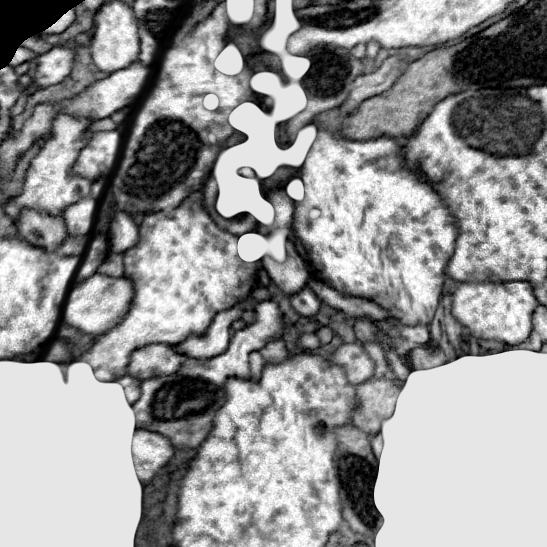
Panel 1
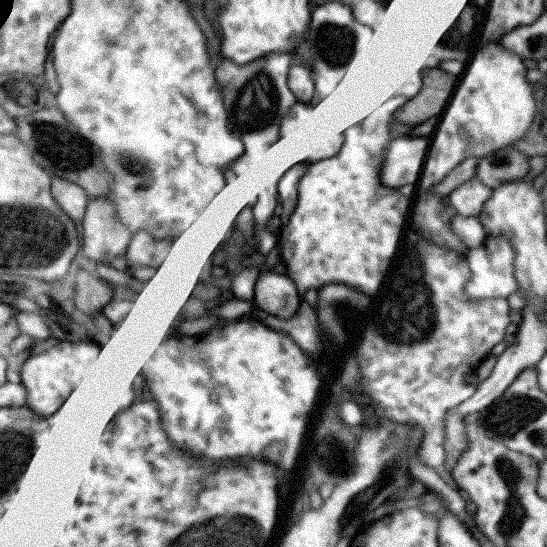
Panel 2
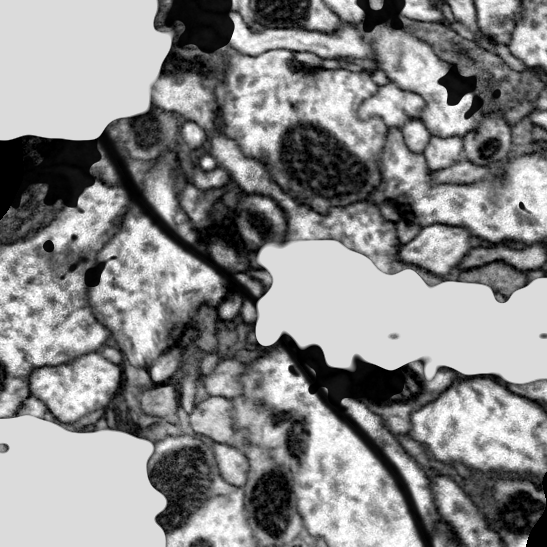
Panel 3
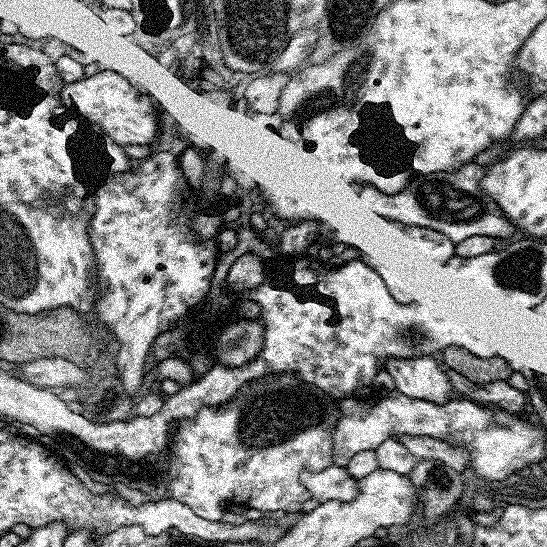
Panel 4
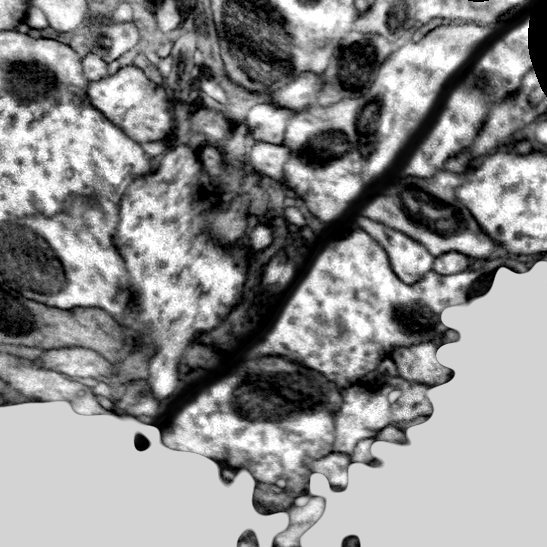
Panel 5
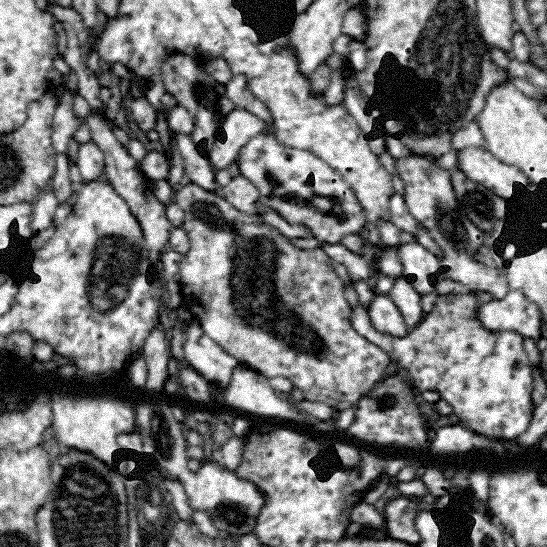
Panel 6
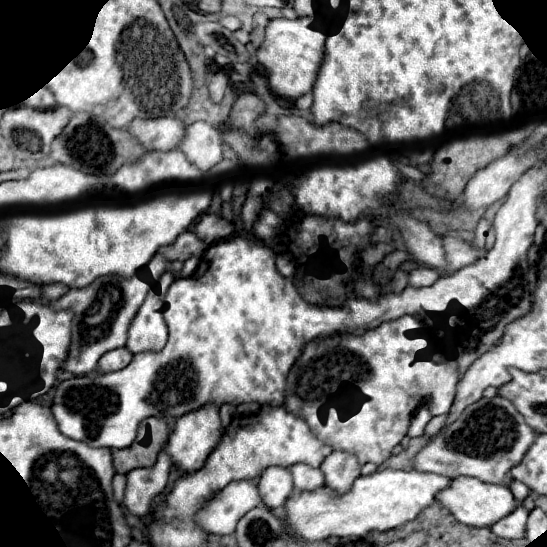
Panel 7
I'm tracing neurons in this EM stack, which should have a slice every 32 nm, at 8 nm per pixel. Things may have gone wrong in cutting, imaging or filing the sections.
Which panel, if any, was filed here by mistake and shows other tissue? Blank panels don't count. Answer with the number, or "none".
6

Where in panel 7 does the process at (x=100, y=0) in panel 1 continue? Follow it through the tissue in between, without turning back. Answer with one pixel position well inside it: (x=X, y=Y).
(x=512, y=525)

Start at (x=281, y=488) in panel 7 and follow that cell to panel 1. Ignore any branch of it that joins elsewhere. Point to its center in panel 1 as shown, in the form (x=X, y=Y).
(x=84, y=216)

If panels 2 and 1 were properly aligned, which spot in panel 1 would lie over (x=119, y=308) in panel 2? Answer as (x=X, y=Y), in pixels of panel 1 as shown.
(x=413, y=333)

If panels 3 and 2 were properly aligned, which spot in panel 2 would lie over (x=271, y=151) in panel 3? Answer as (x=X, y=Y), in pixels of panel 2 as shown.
(x=377, y=340)

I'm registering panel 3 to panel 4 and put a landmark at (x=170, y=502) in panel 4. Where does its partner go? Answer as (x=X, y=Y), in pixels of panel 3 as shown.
(x=240, y=52)

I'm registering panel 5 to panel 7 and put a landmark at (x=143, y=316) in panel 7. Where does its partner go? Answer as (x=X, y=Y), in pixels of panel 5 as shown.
(x=403, y=240)

